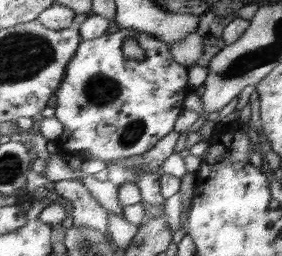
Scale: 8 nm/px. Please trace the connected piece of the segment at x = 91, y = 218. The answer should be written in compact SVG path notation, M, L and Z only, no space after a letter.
M78 179L62 180L54 183L56 193L73 204L72 221L78 225L87 225L104 238L109 236L108 211L104 209L90 191Z

